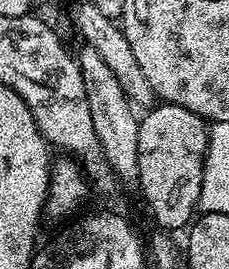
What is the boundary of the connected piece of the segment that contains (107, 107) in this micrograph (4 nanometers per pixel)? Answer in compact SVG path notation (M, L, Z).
M86 44L81 48L76 53L76 62L81 68L85 94L89 99L89 112L92 113L93 128L101 141L106 162L110 164L121 186L124 185L131 190L138 189L140 169L137 165L137 147L140 128L138 115L133 110L134 105L118 83L117 76L113 75L97 50Z

